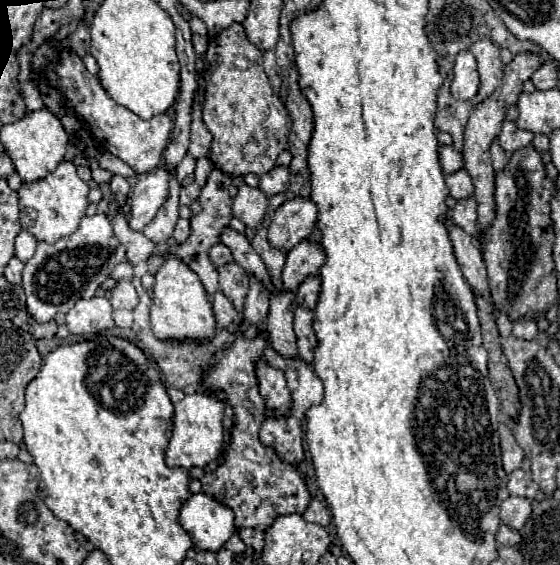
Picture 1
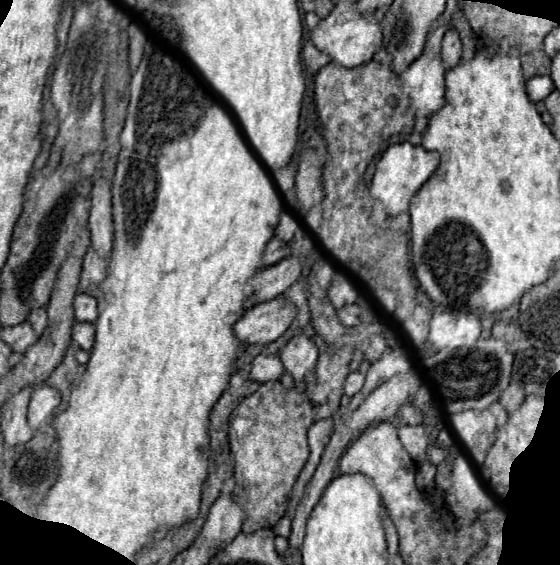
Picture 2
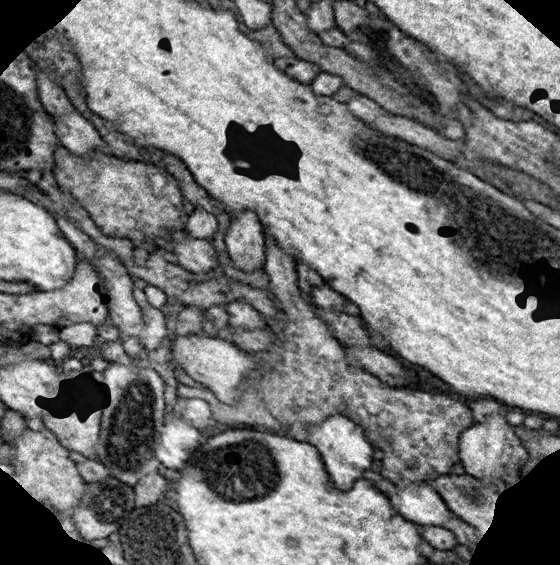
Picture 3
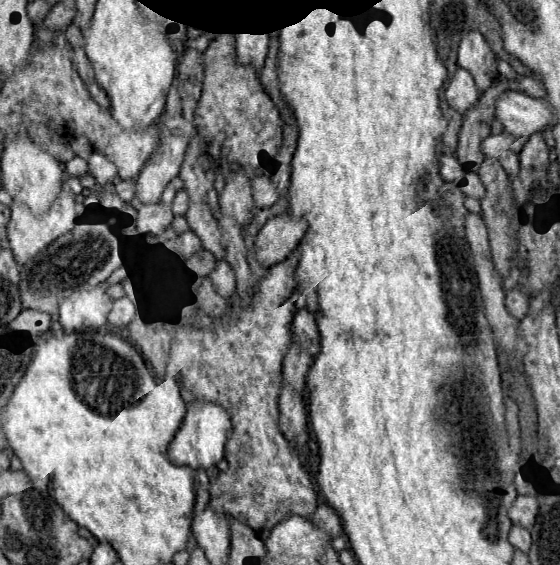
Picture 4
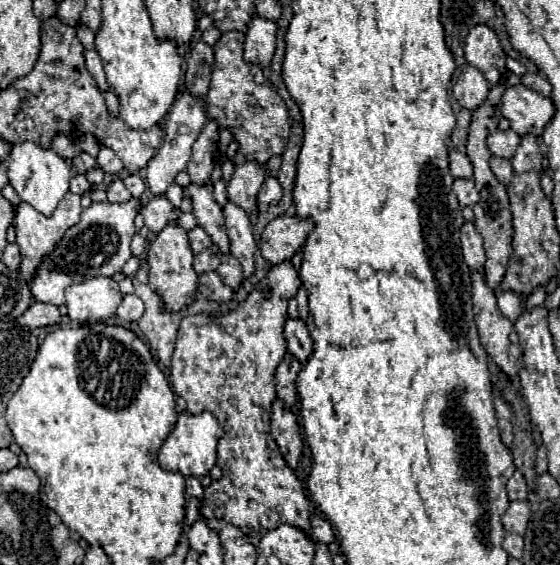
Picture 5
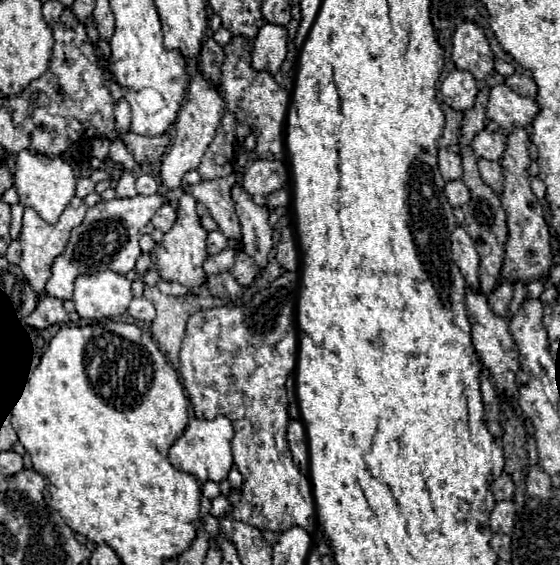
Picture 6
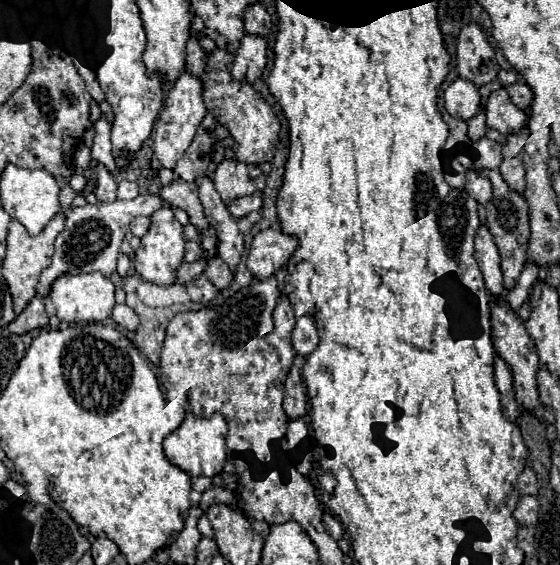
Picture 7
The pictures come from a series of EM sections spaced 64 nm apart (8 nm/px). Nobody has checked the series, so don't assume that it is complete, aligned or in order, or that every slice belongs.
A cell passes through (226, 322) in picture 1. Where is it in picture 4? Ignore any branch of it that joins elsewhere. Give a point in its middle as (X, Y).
(212, 303)

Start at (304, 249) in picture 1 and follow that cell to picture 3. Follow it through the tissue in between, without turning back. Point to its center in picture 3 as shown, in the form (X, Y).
(418, 431)

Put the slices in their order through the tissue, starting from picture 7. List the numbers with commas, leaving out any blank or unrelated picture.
7, 6, 5, 4, 3, 2, 1

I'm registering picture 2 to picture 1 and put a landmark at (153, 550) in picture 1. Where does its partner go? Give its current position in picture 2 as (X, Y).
(479, 81)

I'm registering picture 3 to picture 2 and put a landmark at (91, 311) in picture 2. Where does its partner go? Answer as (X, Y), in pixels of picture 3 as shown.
(319, 88)

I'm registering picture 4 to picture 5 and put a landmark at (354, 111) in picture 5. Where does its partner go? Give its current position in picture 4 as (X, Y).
(346, 116)

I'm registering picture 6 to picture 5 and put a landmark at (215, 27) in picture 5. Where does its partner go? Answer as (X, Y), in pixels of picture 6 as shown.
(223, 28)

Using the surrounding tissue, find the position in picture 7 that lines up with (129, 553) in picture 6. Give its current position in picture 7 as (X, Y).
(128, 545)

